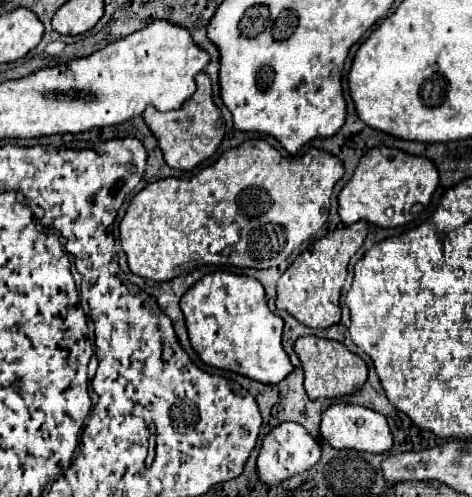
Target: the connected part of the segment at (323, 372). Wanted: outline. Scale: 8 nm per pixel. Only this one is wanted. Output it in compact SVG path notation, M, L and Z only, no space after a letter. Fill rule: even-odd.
M299 337L295 341L295 353L301 359L303 371L305 371L305 391L309 399L337 399L343 395L359 393L367 381L367 365L365 361L351 353L343 343L321 339L321 337Z

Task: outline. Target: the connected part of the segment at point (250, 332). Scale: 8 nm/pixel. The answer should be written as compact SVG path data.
M215 271L199 279L181 299L193 349L205 365L233 371L261 383L279 383L293 365L283 351L283 319L273 315L265 301L263 285L247 275Z

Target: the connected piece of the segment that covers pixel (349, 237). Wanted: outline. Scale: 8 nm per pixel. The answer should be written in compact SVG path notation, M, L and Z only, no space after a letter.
M357 221L355 225L327 233L323 239L307 247L281 275L277 283L277 309L291 313L299 323L313 329L327 329L341 319L341 287L347 277L347 263L351 255L363 245L367 237L367 221Z

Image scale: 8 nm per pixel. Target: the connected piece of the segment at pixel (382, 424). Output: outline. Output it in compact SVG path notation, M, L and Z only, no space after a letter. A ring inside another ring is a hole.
M337 403L323 411L321 415L321 437L329 441L335 449L355 449L365 453L387 453L393 447L391 429L385 417L373 409L361 405L345 405Z

